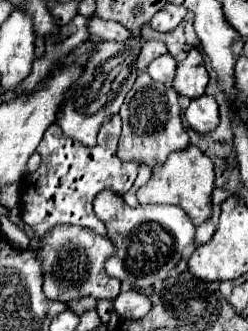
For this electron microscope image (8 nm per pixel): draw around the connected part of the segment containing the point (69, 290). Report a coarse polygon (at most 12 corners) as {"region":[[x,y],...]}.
{"region":[[79,225],[35,235],[45,297],[115,301],[105,237]]}

